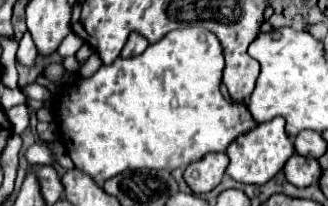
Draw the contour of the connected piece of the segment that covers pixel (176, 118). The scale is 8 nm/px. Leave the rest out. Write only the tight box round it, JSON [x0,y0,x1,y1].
[56,26,258,186]

